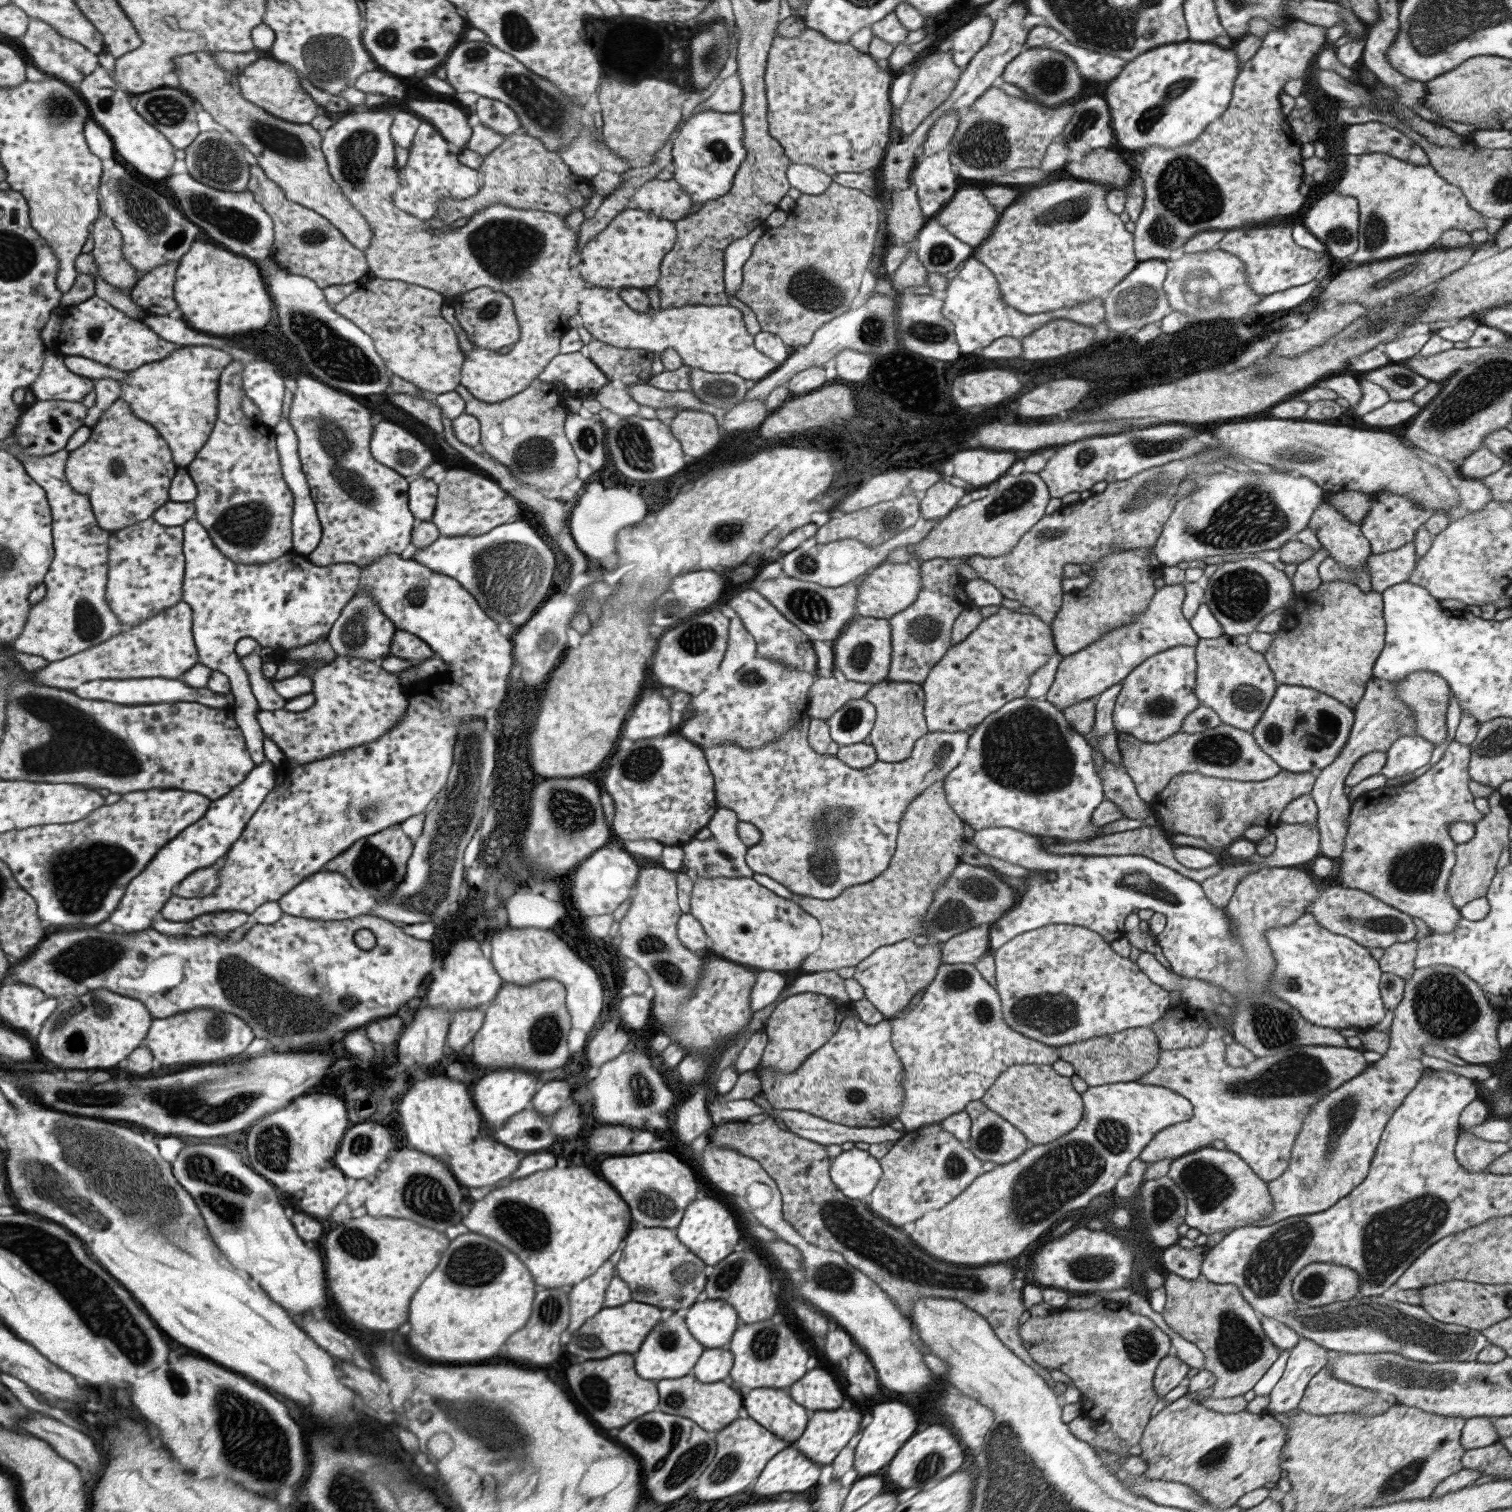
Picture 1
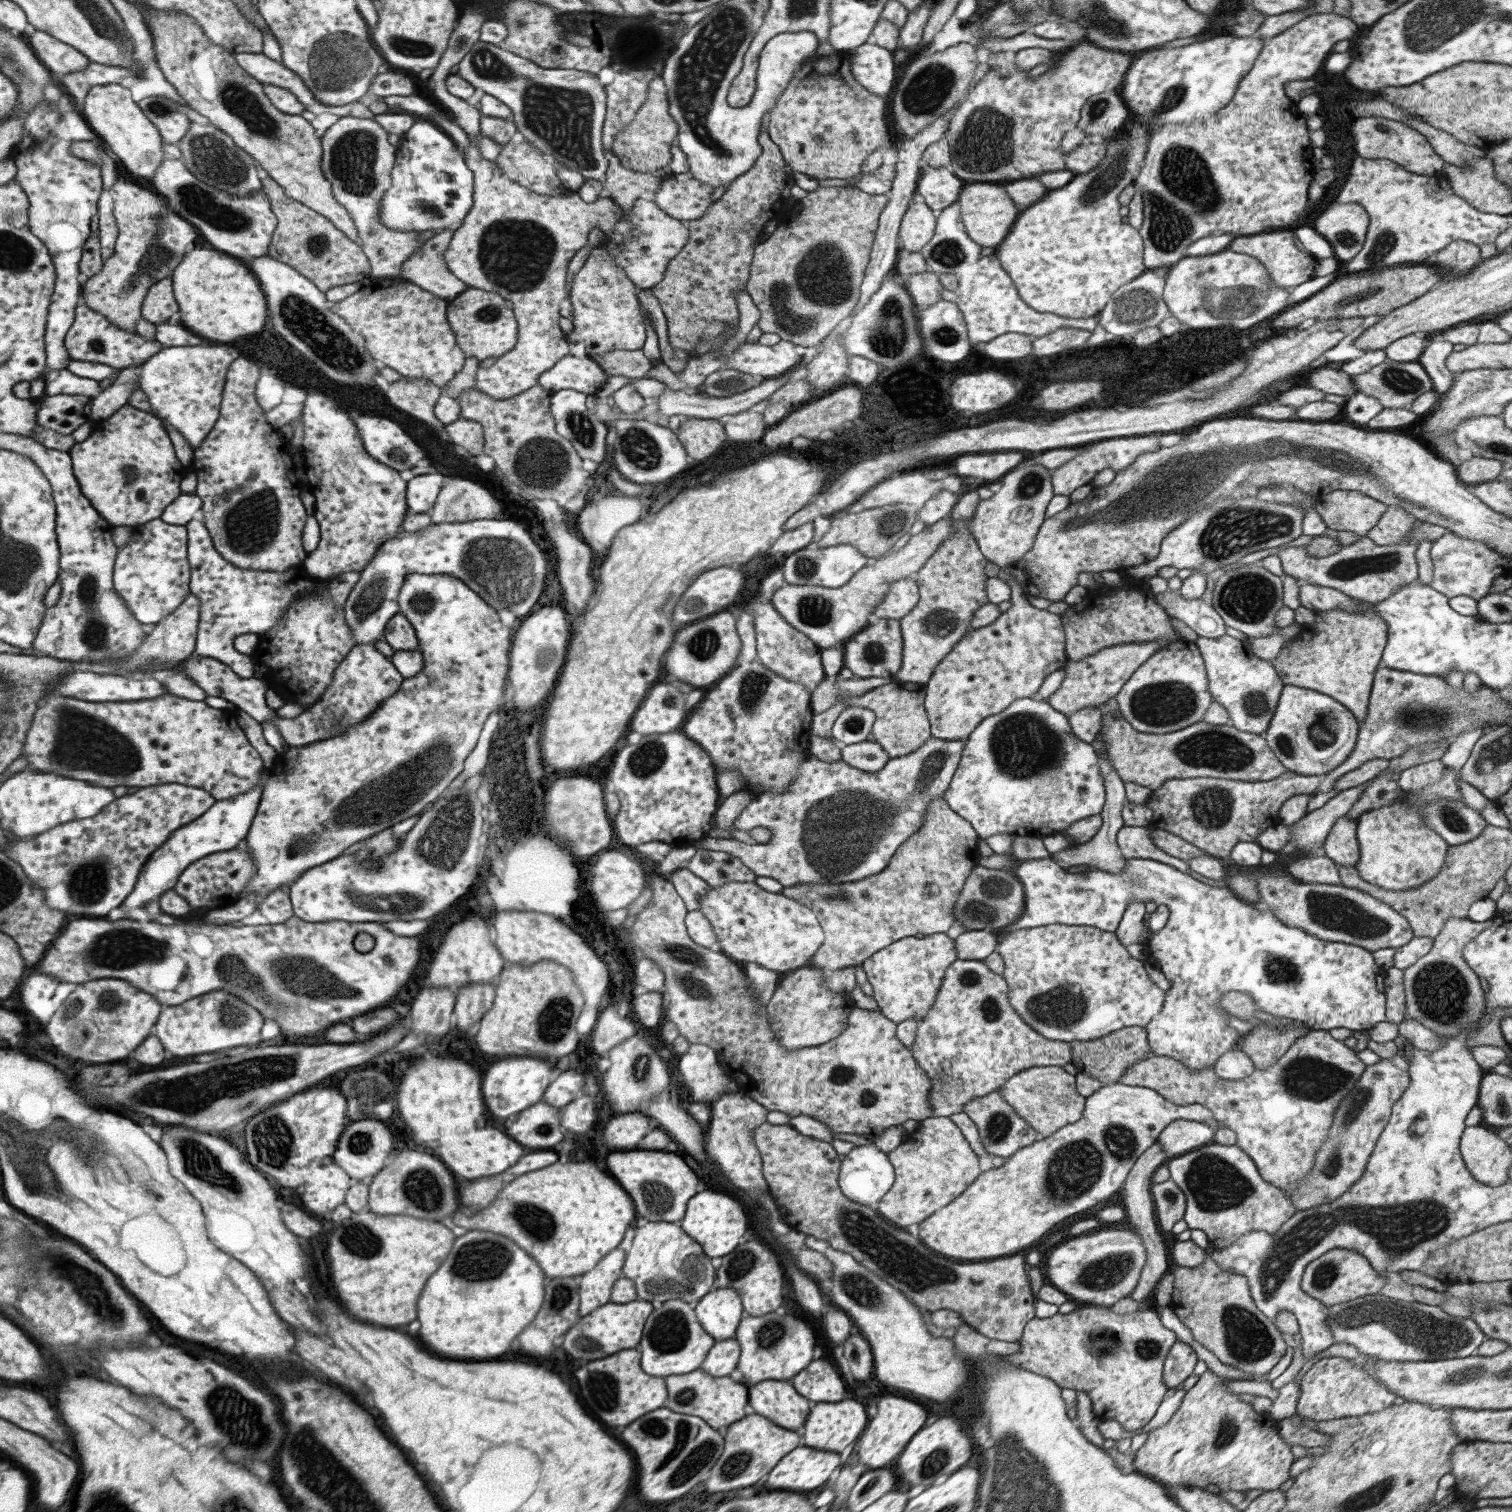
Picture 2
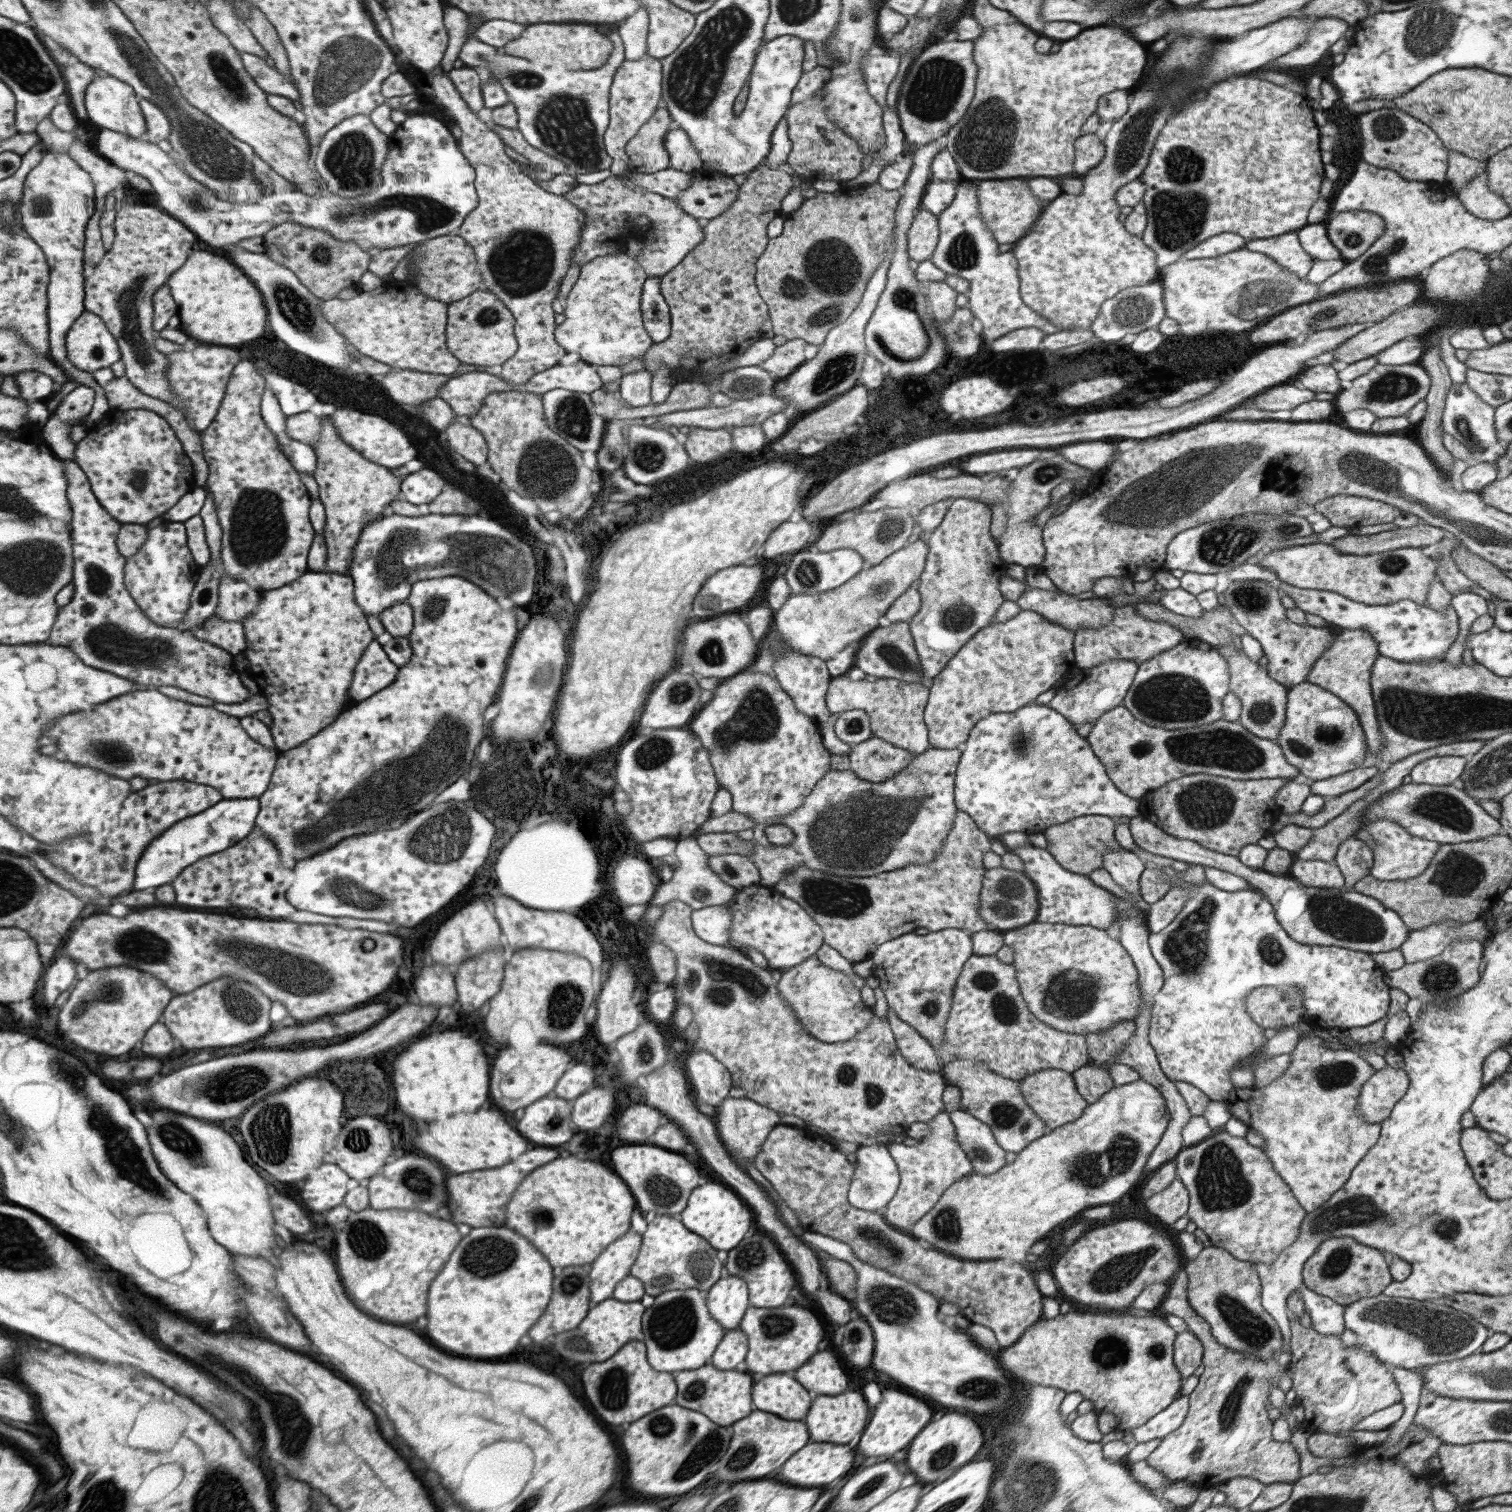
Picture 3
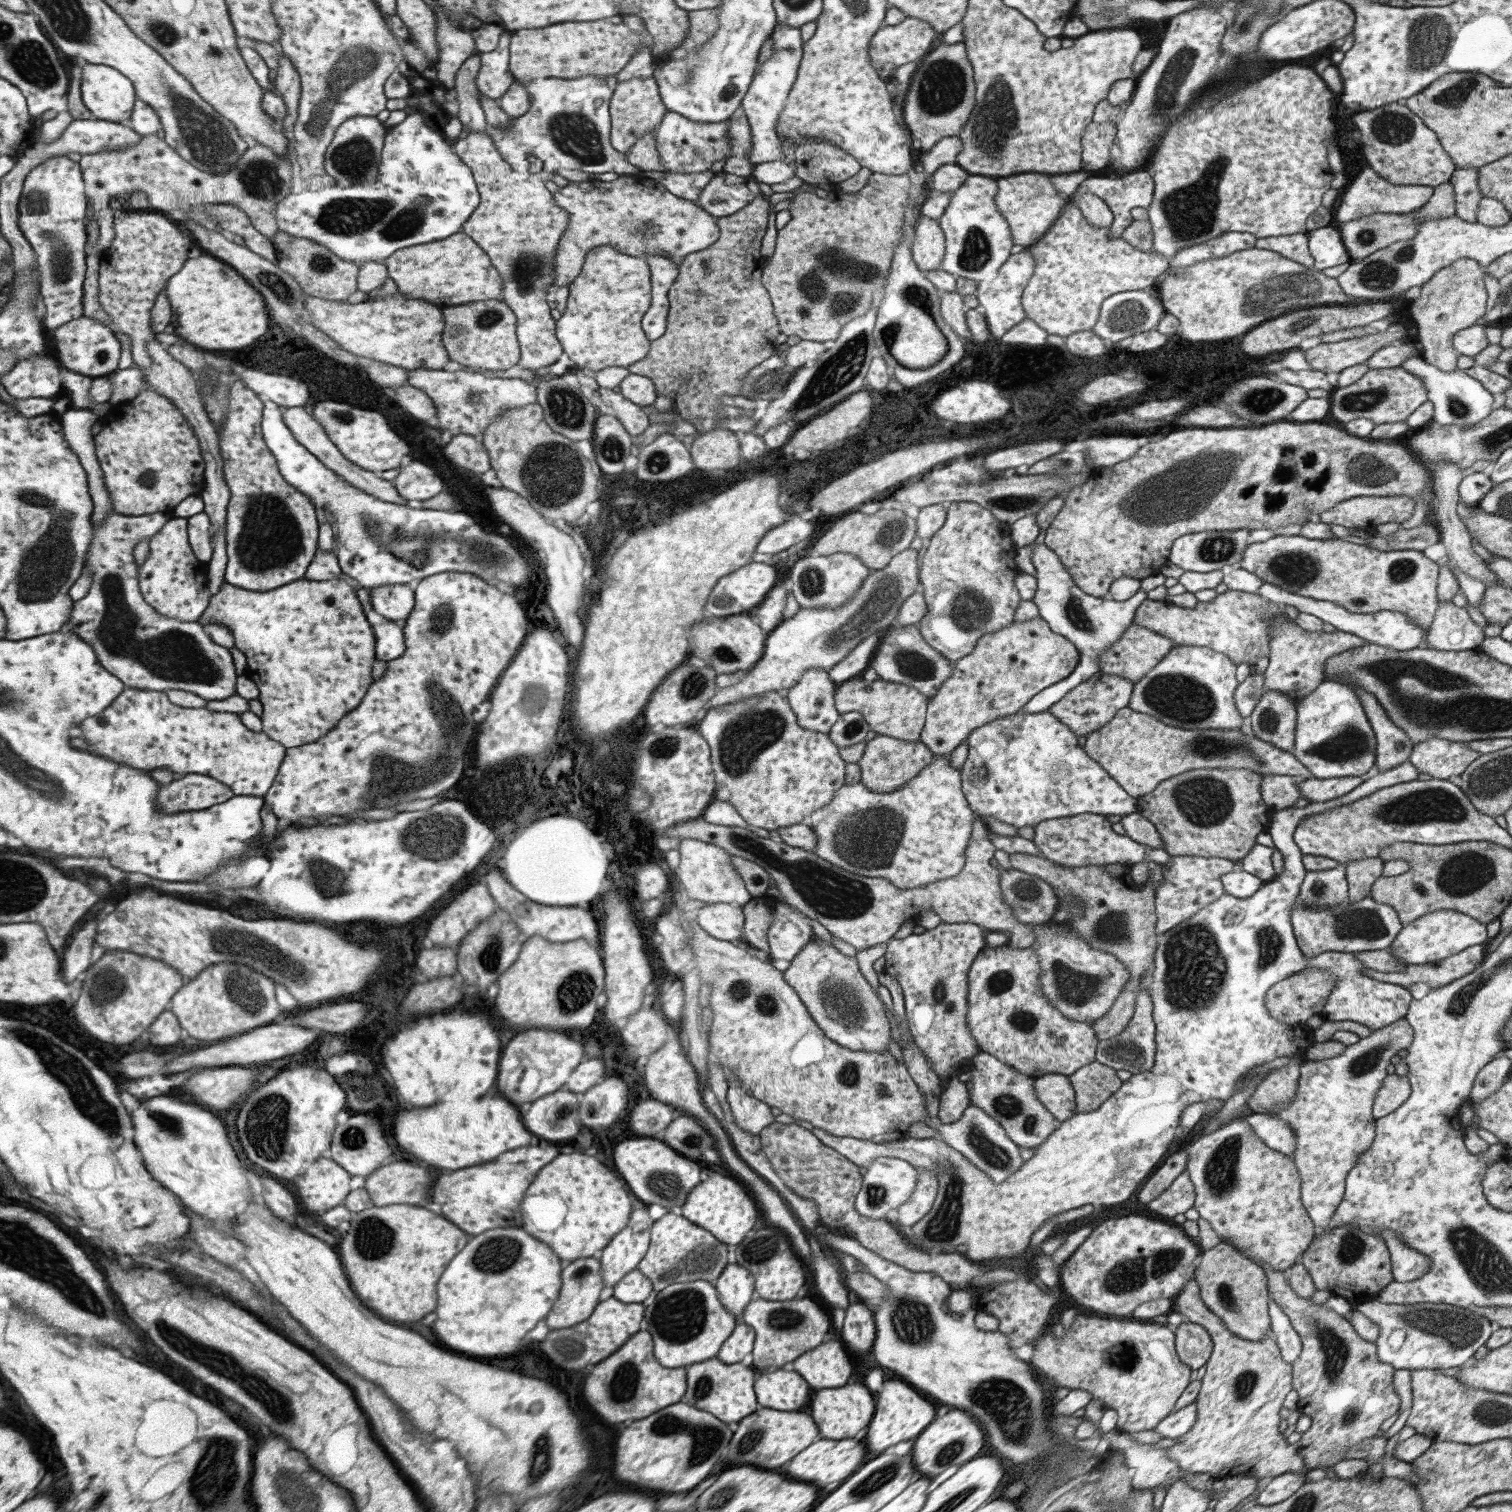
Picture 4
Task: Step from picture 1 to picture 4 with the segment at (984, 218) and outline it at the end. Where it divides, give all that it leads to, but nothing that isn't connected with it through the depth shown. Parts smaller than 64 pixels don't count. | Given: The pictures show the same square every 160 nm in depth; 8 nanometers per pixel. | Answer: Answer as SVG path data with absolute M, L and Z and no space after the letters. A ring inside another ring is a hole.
M1028 172L997 177L996 183L994 203L1009 225L1013 245L1027 247L1036 244L1069 201L1057 194L1048 174Z

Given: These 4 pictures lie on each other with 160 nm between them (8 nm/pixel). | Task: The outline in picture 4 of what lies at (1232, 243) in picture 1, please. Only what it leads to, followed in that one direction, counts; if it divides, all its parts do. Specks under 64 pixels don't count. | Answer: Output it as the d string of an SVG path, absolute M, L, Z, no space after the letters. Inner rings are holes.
M1297 233L1287 236L1258 238L1254 242L1254 247L1275 251L1286 259L1294 260L1304 267L1312 269L1314 260L1308 251L1306 235L1306 233Z

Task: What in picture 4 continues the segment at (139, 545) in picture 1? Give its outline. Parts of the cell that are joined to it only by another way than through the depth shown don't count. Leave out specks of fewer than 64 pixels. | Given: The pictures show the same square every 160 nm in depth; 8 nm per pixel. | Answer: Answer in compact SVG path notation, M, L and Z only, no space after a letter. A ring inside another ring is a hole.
M172 516L167 523L150 541L150 555L145 564L140 565L140 587L144 593L145 600L152 604L157 612L184 622L197 622L208 611L211 603L209 597L205 596L203 576L208 572L208 563L200 561L193 552L189 542L189 520Z

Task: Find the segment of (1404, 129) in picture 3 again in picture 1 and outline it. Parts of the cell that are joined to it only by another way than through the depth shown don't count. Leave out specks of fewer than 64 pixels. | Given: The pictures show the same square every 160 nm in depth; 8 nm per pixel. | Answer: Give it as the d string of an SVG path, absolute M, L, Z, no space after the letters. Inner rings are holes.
M1382 122L1352 124L1343 134L1345 153L1383 153L1409 164L1428 164L1428 156L1401 131Z

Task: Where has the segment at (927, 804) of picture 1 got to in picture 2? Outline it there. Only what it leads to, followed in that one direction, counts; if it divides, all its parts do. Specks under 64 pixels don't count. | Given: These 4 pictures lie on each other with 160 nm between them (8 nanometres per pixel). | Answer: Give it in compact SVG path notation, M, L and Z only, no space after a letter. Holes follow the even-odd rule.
M943 797L934 798L933 800L930 800L930 803L926 808L924 820L922 820L922 825L918 828L918 831L914 832L907 841L900 845L898 850L895 851L895 854L888 861L887 866L876 875L848 883L809 883L808 885L794 884L790 887L782 887L780 893L787 898L791 898L799 904L810 908L813 911L815 918L818 920L819 926L822 928L822 943L810 959L809 966L813 966L813 968L817 968L817 970L821 970L821 972L841 970L841 968L847 967L856 967L861 965L874 952L880 951L884 946L887 946L900 938L917 936L917 934L932 935L935 933L944 933L946 930L949 930L949 926L951 926L954 921L953 907L955 901L957 900L957 895L960 893L962 886L965 884L965 879L968 878L971 869L976 865L976 858L979 857L976 849L977 839L978 836L973 830L973 827L966 820L963 820L957 813L954 813L953 809L949 808L949 805L945 802Z

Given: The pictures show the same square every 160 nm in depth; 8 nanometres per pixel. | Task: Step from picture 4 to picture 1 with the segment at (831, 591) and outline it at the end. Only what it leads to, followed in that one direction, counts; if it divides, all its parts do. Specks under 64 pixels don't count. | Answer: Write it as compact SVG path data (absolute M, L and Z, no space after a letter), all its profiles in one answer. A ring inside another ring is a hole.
M922 520L921 524L915 523L905 531L895 534L893 538L886 540L883 544L873 547L865 546L861 541L853 538L835 540L827 544L816 543L809 548L802 542L795 550L782 554L778 559L782 569L781 574L827 588L843 587L844 584L861 578L870 568L881 564L891 551L897 548L905 548L908 552L915 550L914 546L929 533L929 530L933 530L937 526L937 522L939 520Z

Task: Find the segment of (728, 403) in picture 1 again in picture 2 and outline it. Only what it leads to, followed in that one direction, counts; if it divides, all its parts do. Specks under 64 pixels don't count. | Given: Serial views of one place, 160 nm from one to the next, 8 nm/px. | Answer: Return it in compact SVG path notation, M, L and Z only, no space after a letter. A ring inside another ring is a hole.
M722 368L707 375L700 387L705 389L707 396L726 397L753 388L759 381L753 375Z

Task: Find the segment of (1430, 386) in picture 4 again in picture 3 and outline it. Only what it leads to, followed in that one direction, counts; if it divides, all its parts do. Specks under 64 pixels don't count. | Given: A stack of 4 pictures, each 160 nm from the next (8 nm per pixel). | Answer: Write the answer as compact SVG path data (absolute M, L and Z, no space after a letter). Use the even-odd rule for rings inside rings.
M1467 383L1452 384L1448 388L1442 410L1442 432L1446 432L1467 448L1473 457L1472 463L1493 462L1504 455L1507 444L1501 444L1496 439L1493 421L1494 409L1483 402Z

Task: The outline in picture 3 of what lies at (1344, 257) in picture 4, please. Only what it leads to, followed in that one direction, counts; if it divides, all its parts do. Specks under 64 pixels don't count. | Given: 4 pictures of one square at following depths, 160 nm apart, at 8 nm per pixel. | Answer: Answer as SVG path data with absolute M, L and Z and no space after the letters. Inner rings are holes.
M1323 223L1306 224L1296 231L1301 248L1317 260L1335 260L1341 258L1340 252L1333 246Z

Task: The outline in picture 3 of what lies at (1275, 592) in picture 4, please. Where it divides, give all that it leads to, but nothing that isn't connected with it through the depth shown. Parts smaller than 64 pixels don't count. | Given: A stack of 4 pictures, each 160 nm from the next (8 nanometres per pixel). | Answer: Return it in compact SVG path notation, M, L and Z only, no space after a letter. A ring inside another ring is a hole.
M1273 582L1277 590L1286 594L1294 606L1305 614L1322 619L1328 626L1368 632L1377 643L1378 654L1400 663L1424 663L1439 659L1455 640L1458 631L1457 614L1451 606L1436 610L1413 600L1399 600L1393 604L1367 605L1344 596L1321 590L1305 590L1287 583Z

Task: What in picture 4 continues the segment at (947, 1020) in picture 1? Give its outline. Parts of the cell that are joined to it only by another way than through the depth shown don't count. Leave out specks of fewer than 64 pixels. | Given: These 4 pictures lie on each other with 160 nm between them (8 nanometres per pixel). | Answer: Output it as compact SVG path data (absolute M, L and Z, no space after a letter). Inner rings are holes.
M1007 944L995 948L984 946L973 960L967 974L967 1014L965 1024L979 1047L979 1052L995 1056L1016 1071L1032 1079L1057 1073L1063 1076L1073 1074L1078 1068L1094 1061L1098 1040L1090 1024L1073 1022L1063 1016L1058 1008L1043 998L1037 988L1037 957L1033 947L1012 948Z

